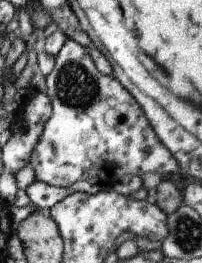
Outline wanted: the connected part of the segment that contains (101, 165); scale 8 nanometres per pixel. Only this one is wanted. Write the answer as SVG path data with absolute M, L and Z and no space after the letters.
M67 39L54 56L54 65L45 77L45 84L51 114L45 121L42 134L28 160L34 170L37 185L65 187L71 186L77 180L91 177L95 182L111 188L116 182L127 183L131 176L141 176L149 171L156 172L163 178L181 174L177 161L167 147L159 142L137 101L121 86L115 76L102 75L95 68L87 48Z

